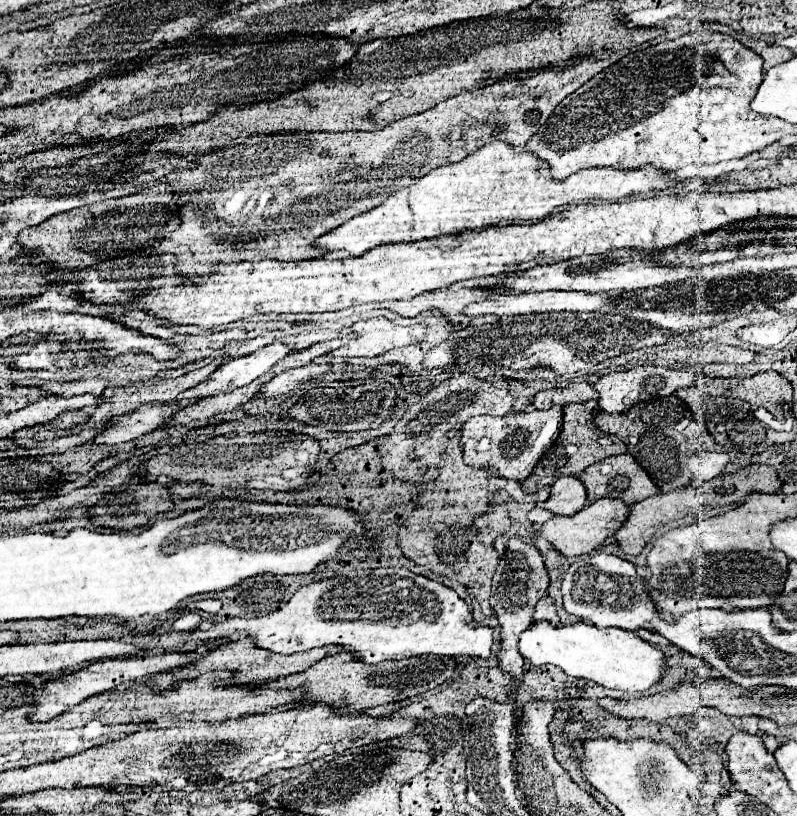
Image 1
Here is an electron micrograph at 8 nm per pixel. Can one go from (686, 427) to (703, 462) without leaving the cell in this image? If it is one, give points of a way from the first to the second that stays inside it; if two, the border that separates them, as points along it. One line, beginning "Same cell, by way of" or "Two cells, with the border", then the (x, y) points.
Two cells, with the border (694, 482), (692, 470), (689, 468), (690, 457), (693, 457), (693, 454), (698, 454), (704, 451), (712, 452), (714, 450)

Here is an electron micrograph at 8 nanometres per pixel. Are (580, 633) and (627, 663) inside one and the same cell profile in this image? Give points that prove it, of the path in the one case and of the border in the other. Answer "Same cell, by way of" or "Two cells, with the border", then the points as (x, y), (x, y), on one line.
Same cell, by way of (604, 655)

